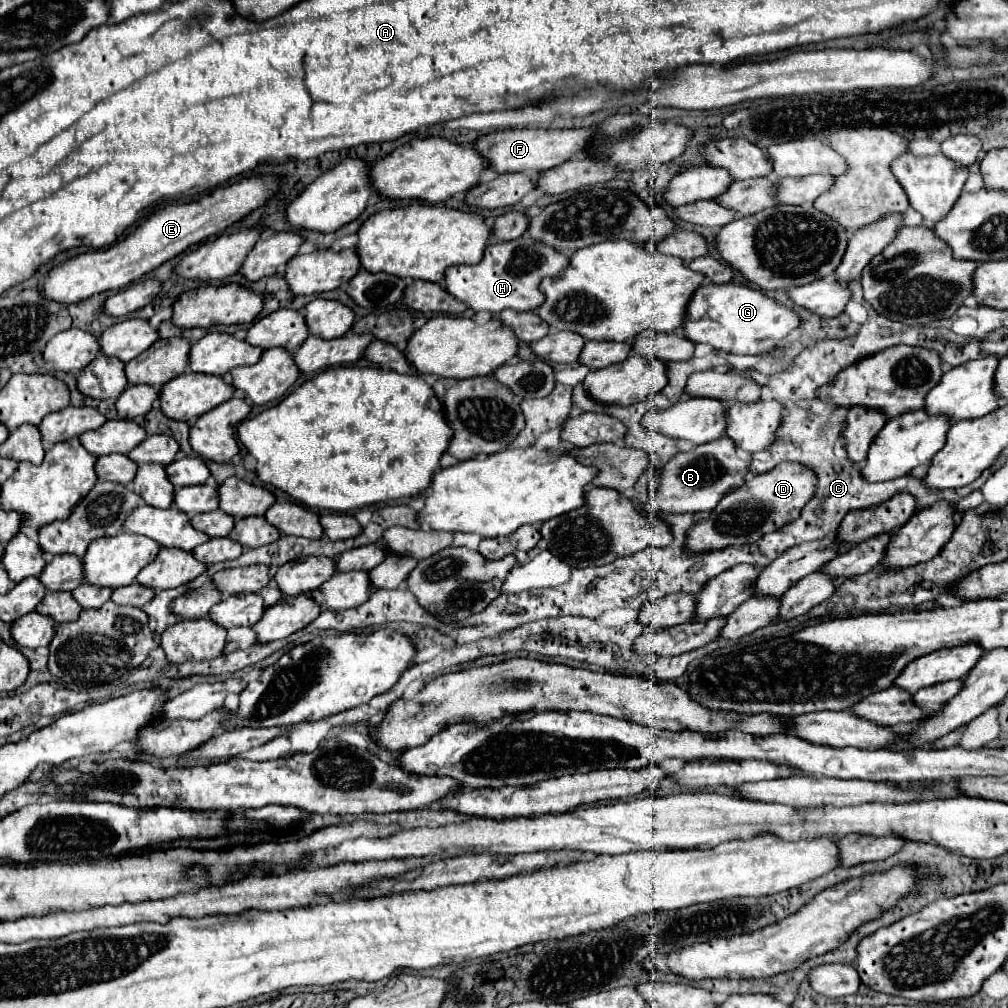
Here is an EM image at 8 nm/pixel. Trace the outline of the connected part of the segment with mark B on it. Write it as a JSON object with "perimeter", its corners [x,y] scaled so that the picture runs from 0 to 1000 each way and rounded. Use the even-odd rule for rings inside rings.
{"perimeter":[[[721,434],[709,436],[699,441],[691,441],[684,449],[674,449],[666,453],[656,463],[654,477],[644,483],[644,495],[638,499],[638,505],[644,511],[707,507],[715,493],[737,481],[737,469],[741,467],[741,461],[741,457],[733,455],[727,438]]]}

